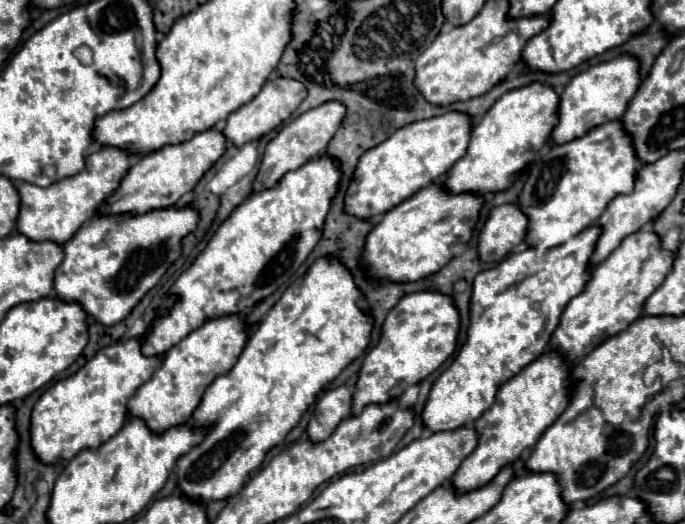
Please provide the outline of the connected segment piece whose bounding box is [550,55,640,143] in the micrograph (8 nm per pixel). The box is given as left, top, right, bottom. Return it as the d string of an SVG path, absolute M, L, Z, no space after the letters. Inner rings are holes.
M620 55L612 61L604 61L592 65L590 69L578 73L560 95L560 123L552 131L554 143L568 143L576 137L582 137L592 127L602 125L606 121L620 119L628 101L636 95L640 87L640 61L634 55Z

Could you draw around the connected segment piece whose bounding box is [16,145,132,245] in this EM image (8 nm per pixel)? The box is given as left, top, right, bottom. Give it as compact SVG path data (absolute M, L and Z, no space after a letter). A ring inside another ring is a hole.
M102 145L86 157L86 169L74 177L56 181L50 187L16 183L22 199L18 215L18 231L32 241L54 241L64 245L68 239L74 237L74 233L82 227L82 223L98 215L106 199L120 187L120 181L126 177L130 165L132 155L126 149Z

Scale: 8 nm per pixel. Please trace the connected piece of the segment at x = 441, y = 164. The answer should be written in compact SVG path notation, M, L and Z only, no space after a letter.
M448 111L444 115L410 123L398 129L384 143L368 149L356 167L354 179L346 191L346 213L360 219L372 219L390 211L418 189L436 183L452 169L452 165L466 153L472 139L472 119L462 111Z

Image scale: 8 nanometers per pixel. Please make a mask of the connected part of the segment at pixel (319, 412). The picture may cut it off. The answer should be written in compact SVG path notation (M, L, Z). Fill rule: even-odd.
M340 385L322 393L306 429L312 441L328 439L334 433L336 425L340 425L340 421L352 413L354 391L354 385Z

